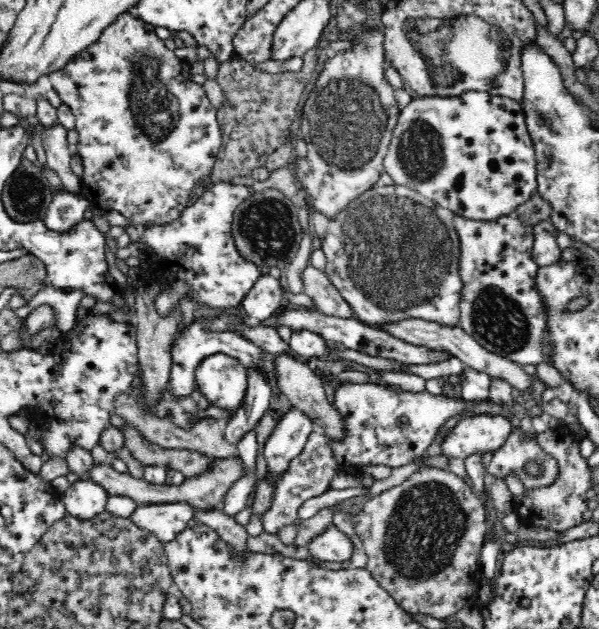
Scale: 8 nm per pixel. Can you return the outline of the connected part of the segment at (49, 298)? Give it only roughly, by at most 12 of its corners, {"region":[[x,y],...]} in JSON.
{"region":[[49,285],[17,309],[24,319],[40,305],[54,309],[54,326],[72,329],[75,310],[85,293],[64,293]]}

